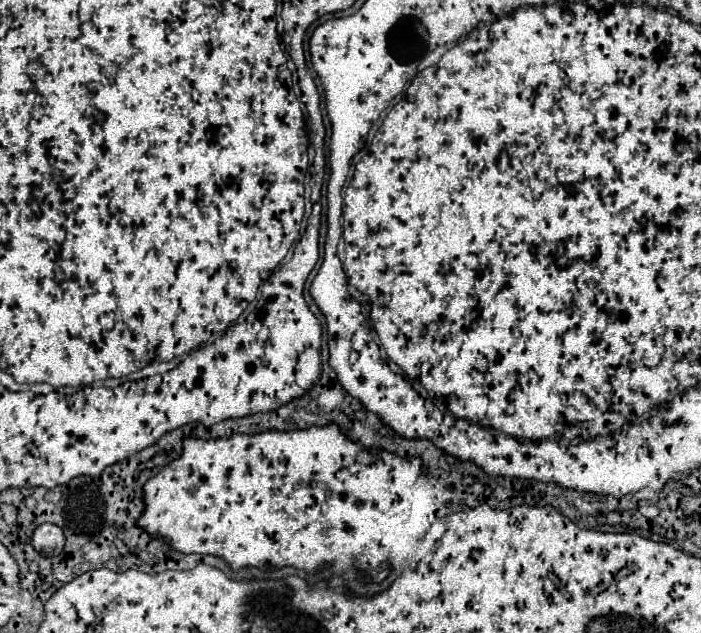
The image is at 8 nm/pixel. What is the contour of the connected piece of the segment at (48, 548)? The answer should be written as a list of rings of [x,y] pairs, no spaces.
[[[41,524],[33,536],[31,536],[31,546],[41,554],[41,556],[57,556],[63,550],[63,532],[55,524]]]

